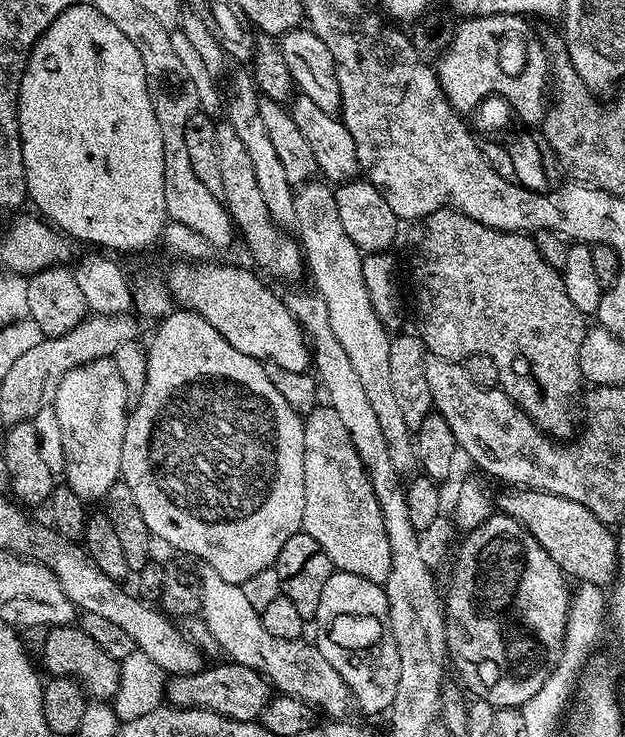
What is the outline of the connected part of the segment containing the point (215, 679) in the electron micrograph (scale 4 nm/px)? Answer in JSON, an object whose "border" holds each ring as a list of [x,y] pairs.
{"border":[[[223,662],[217,668],[205,667],[189,676],[173,675],[166,684],[166,700],[169,705],[182,708],[203,706],[213,712],[221,712],[235,720],[256,720],[274,692],[267,679],[255,672],[250,666]]]}

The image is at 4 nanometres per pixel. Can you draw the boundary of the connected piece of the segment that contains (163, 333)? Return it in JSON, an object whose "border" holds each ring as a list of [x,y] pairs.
{"border":[[[172,310],[155,325],[156,333],[152,336],[152,344],[147,345],[148,361],[146,362],[146,386],[140,395],[135,397],[134,407],[128,414],[126,434],[122,438],[122,466],[120,475],[122,482],[130,486],[130,494],[134,494],[134,503],[142,514],[142,522],[146,522],[149,533],[160,540],[165,540],[170,547],[181,544],[186,551],[197,556],[197,561],[209,564],[226,582],[244,585],[246,578],[254,578],[258,570],[266,570],[275,565],[278,554],[282,554],[282,546],[293,534],[304,527],[302,510],[306,510],[306,482],[304,481],[304,420],[301,413],[295,412],[282,394],[274,390],[274,382],[270,382],[267,367],[261,361],[242,354],[242,350],[234,350],[206,318],[197,312]]]}

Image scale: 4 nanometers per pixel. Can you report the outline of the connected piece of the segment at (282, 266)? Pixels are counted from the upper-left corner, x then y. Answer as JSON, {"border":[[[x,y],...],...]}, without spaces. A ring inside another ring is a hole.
{"border":[[[227,122],[217,123],[214,128],[214,172],[218,177],[218,192],[222,197],[222,203],[228,209],[233,225],[238,229],[239,239],[240,236],[244,239],[244,244],[252,255],[251,263],[261,273],[269,272],[280,280],[298,279],[300,271],[305,271],[306,260],[297,245],[295,248],[294,245],[284,241],[284,236],[280,233],[283,232],[281,225],[272,219],[266,198],[262,198],[258,190],[254,162],[250,162],[250,154],[246,154],[246,146],[242,138],[238,138],[234,126]]]}

